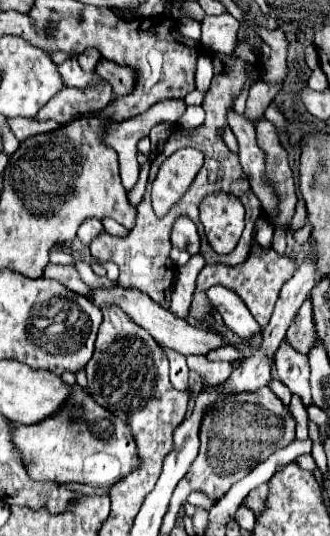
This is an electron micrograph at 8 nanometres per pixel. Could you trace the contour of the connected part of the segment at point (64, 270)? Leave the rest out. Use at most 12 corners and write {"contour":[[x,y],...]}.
{"contour":[[47,263],[43,279],[55,279],[73,293],[89,297],[73,265]]}

